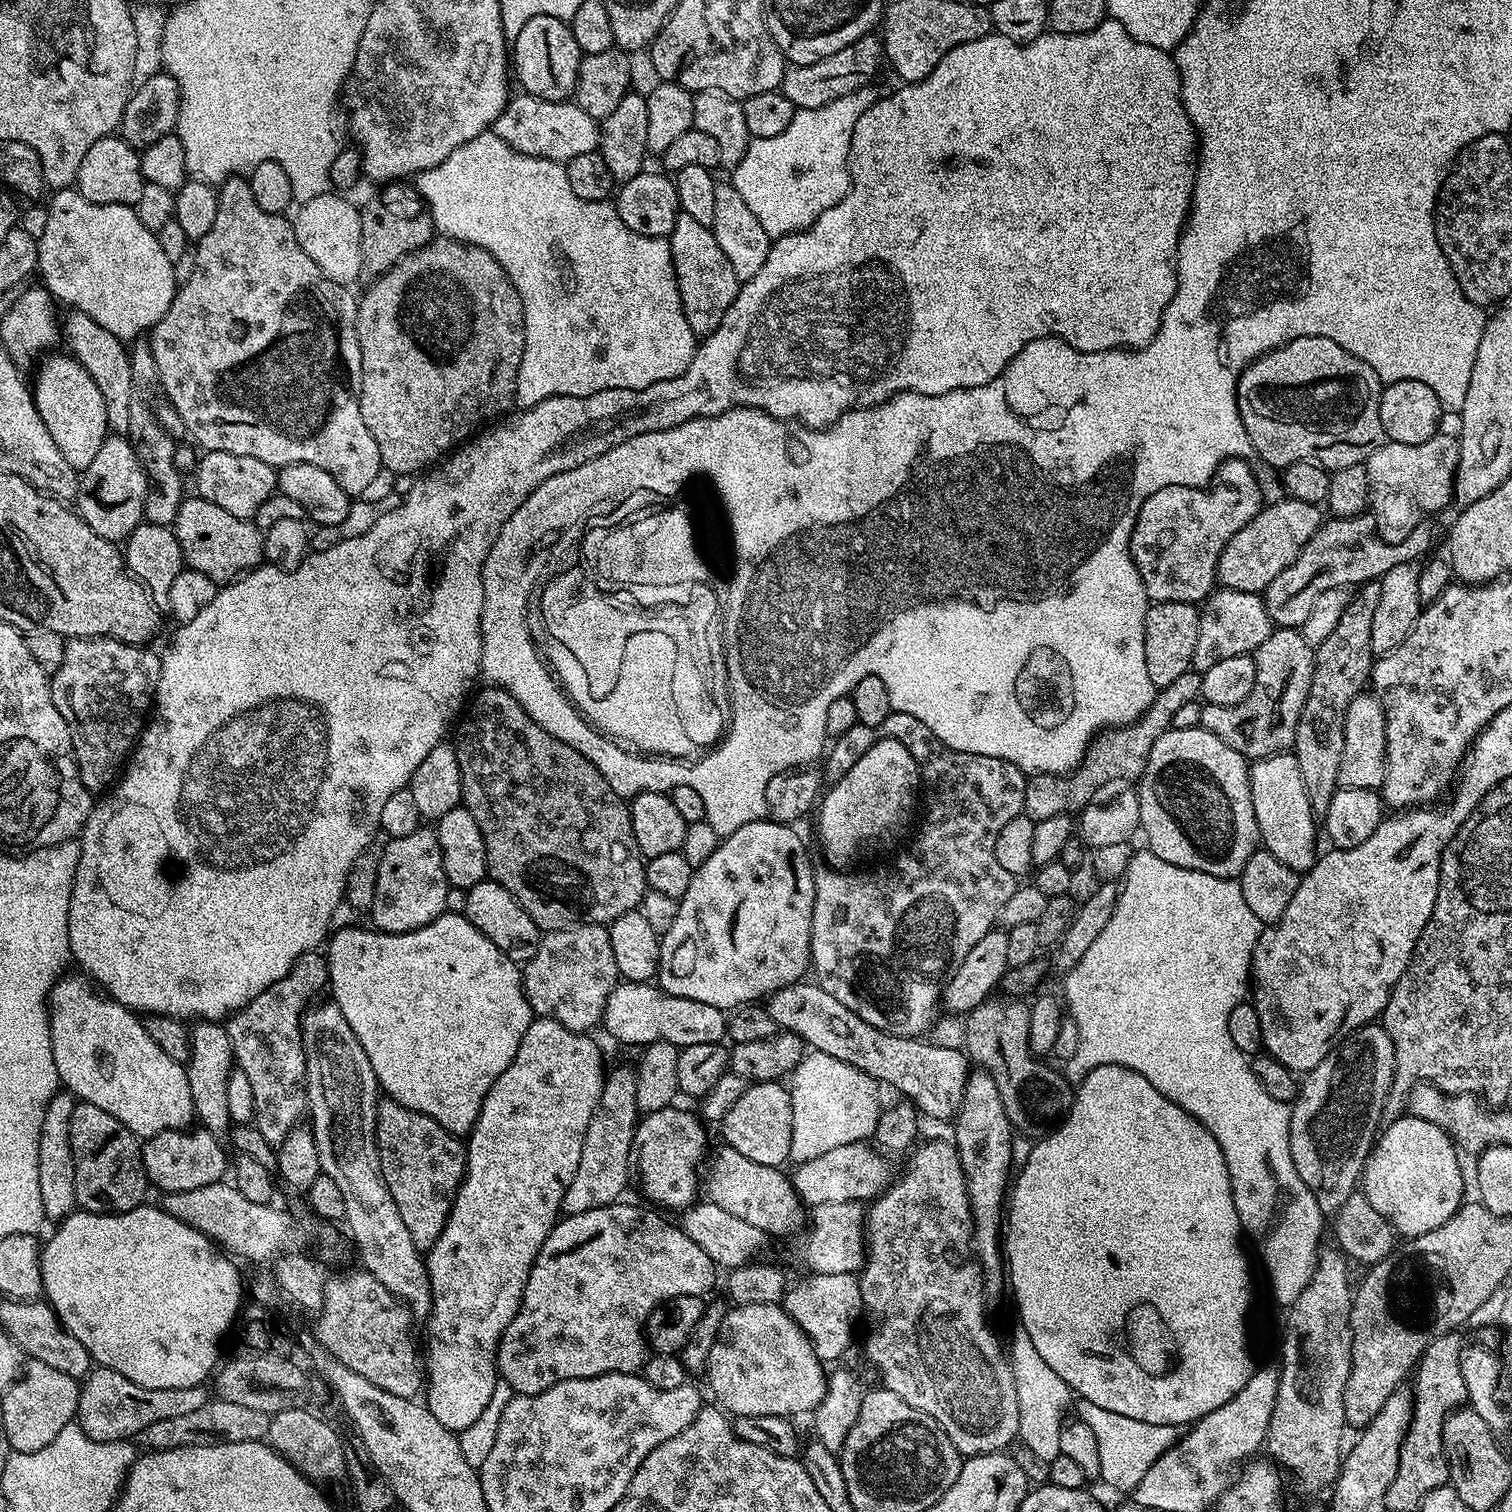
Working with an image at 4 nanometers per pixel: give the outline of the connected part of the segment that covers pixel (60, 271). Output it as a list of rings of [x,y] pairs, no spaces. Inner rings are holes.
[[[66,187],[54,192],[54,196],[47,203],[47,226],[45,233],[38,238],[39,246],[39,262],[37,271],[41,275],[43,285],[53,295],[59,303],[66,303],[75,311],[89,314],[100,326],[105,326],[110,334],[114,334],[119,340],[132,342],[139,339],[142,332],[147,333],[152,326],[156,325],[166,314],[166,311],[173,304],[173,298],[176,296],[178,281],[176,279],[175,264],[170,262],[170,258],[163,253],[162,246],[159,245],[155,232],[146,229],[142,224],[142,220],[138,218],[135,207],[128,204],[120,203],[94,203],[89,199],[82,197],[80,192],[73,187]]]

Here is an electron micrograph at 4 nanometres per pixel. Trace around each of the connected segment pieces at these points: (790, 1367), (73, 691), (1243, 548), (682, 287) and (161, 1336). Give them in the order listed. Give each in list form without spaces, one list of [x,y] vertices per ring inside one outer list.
[[[737,1304],[729,1307],[722,1318],[718,1338],[714,1346],[710,1346],[707,1376],[713,1394],[721,1400],[719,1403],[733,1417],[770,1414],[792,1418],[795,1417],[795,1412],[811,1413],[822,1402],[828,1385],[828,1372],[812,1349],[808,1335],[798,1327],[794,1318],[788,1316],[780,1304]]]
[[[109,636],[69,639],[66,654],[62,654],[62,666],[51,673],[54,706],[58,706],[58,714],[62,714],[62,718],[66,718],[68,723],[72,753],[76,756],[80,770],[80,781],[93,794],[103,793],[115,785],[126,761],[132,755],[140,733],[146,727],[160,677],[160,656],[150,649],[151,647],[139,644],[123,644],[121,640],[111,640]]]
[[[1281,498],[1261,507],[1260,513],[1250,522],[1246,522],[1246,526],[1242,526],[1242,530],[1238,530],[1238,534],[1234,534],[1234,538],[1230,538],[1230,542],[1226,542],[1226,546],[1222,550],[1222,558],[1218,558],[1216,567],[1216,579],[1219,587],[1257,594],[1263,593],[1264,589],[1270,586],[1270,582],[1274,582],[1274,578],[1278,578],[1278,574],[1282,574],[1282,570],[1286,570],[1286,566],[1290,566],[1300,557],[1306,542],[1310,542],[1310,538],[1314,538],[1314,534],[1325,519],[1326,516],[1321,505],[1298,502],[1291,498]]]
[[[683,214],[677,216],[667,242],[672,248],[674,274],[684,314],[692,331],[697,337],[703,338],[720,325],[726,310],[736,301],[741,281],[736,279],[730,262],[726,262],[726,254],[722,254],[722,246],[718,246],[712,229],[702,226],[702,222],[695,218]]]
[[[148,1207],[129,1212],[77,1210],[59,1221],[52,1237],[42,1244],[42,1292],[63,1328],[86,1346],[99,1367],[118,1370],[143,1388],[204,1384],[221,1359],[220,1339],[236,1316],[236,1268],[199,1230],[174,1218],[163,1207]]]

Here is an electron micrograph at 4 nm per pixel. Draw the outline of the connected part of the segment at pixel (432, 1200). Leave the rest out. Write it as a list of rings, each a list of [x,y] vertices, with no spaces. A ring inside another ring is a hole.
[[[387,1098],[376,1106],[376,1145],[382,1178],[398,1205],[402,1222],[406,1222],[406,1230],[410,1230],[410,1238],[414,1238],[414,1246],[421,1250],[432,1248],[446,1226],[464,1180],[465,1145],[438,1126],[434,1118]]]

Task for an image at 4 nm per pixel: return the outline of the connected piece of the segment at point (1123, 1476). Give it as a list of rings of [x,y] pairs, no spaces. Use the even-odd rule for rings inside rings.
[[[1077,1399],[1074,1410],[1075,1408],[1075,1415],[1086,1422],[1090,1430],[1094,1430],[1094,1439],[1098,1441],[1099,1479],[1105,1480],[1112,1488],[1136,1489],[1150,1466],[1154,1466],[1155,1460],[1174,1447],[1182,1436],[1181,1429],[1175,1424],[1158,1426],[1150,1422],[1138,1422],[1123,1414],[1114,1414],[1114,1410],[1102,1410],[1102,1406],[1094,1406],[1094,1402]]]

